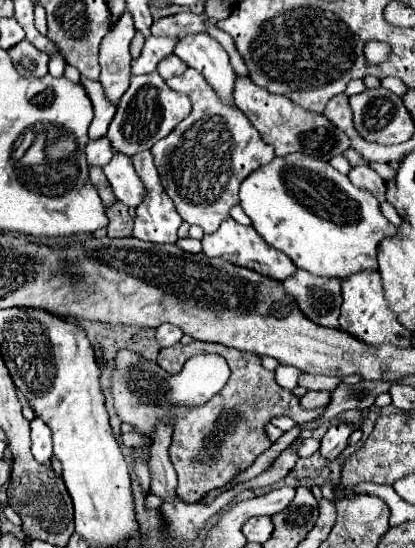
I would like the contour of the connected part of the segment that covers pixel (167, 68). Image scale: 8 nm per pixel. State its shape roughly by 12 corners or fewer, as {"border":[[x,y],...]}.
{"border":[[176,55],[158,63],[156,71],[164,81],[184,73],[184,65]]}

